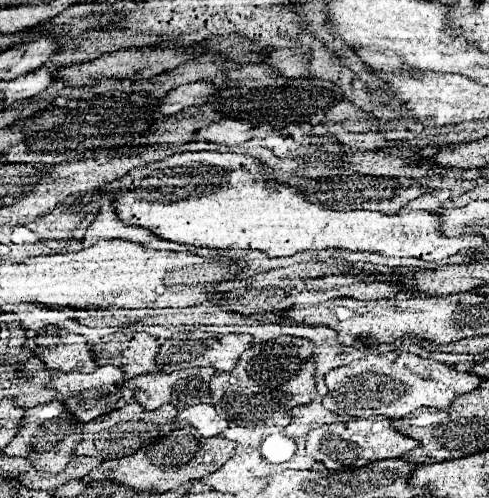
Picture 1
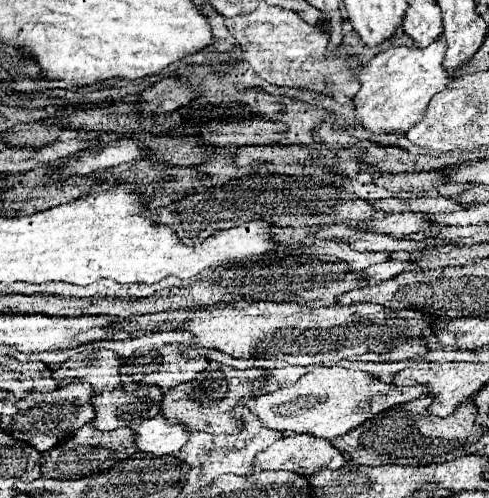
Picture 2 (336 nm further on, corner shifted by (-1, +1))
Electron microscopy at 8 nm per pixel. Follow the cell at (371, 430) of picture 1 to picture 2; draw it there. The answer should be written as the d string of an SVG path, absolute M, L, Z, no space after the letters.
M289 435L277 439L255 457L255 467L261 471L293 471L311 475L321 469L339 469L347 465L341 453L327 441L311 435Z

